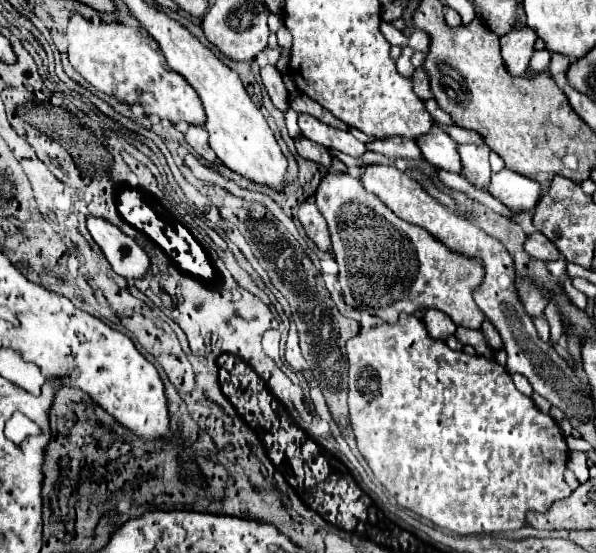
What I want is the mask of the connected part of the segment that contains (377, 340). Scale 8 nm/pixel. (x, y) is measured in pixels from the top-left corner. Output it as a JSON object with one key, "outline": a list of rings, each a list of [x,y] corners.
{"outline":[[[400,314],[398,322],[388,324],[382,322],[370,330],[360,330],[354,338],[346,342],[346,356],[348,356],[348,406],[350,406],[350,422],[356,434],[358,450],[366,458],[370,470],[374,472],[376,480],[390,492],[390,496],[396,498],[396,502],[408,510],[414,510],[416,514],[432,520],[436,526],[452,530],[456,534],[500,534],[500,532],[510,532],[518,530],[526,524],[524,516],[528,510],[538,510],[546,512],[546,508],[554,500],[562,500],[572,494],[568,484],[564,482],[564,470],[566,470],[566,460],[568,460],[568,446],[566,438],[556,424],[556,420],[548,414],[542,414],[534,402],[524,396],[512,382],[512,376],[508,370],[484,356],[470,356],[466,352],[458,352],[448,348],[444,340],[430,338],[426,324],[412,316],[412,314]]]}

